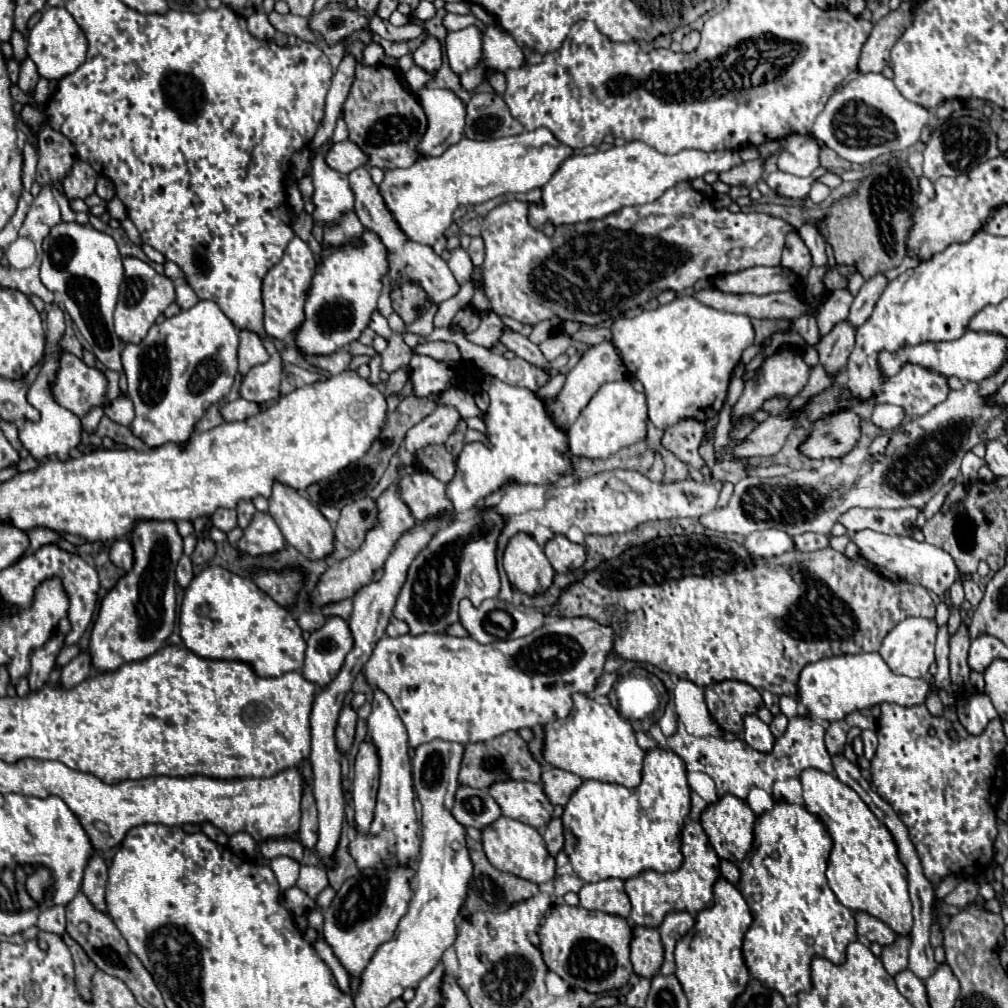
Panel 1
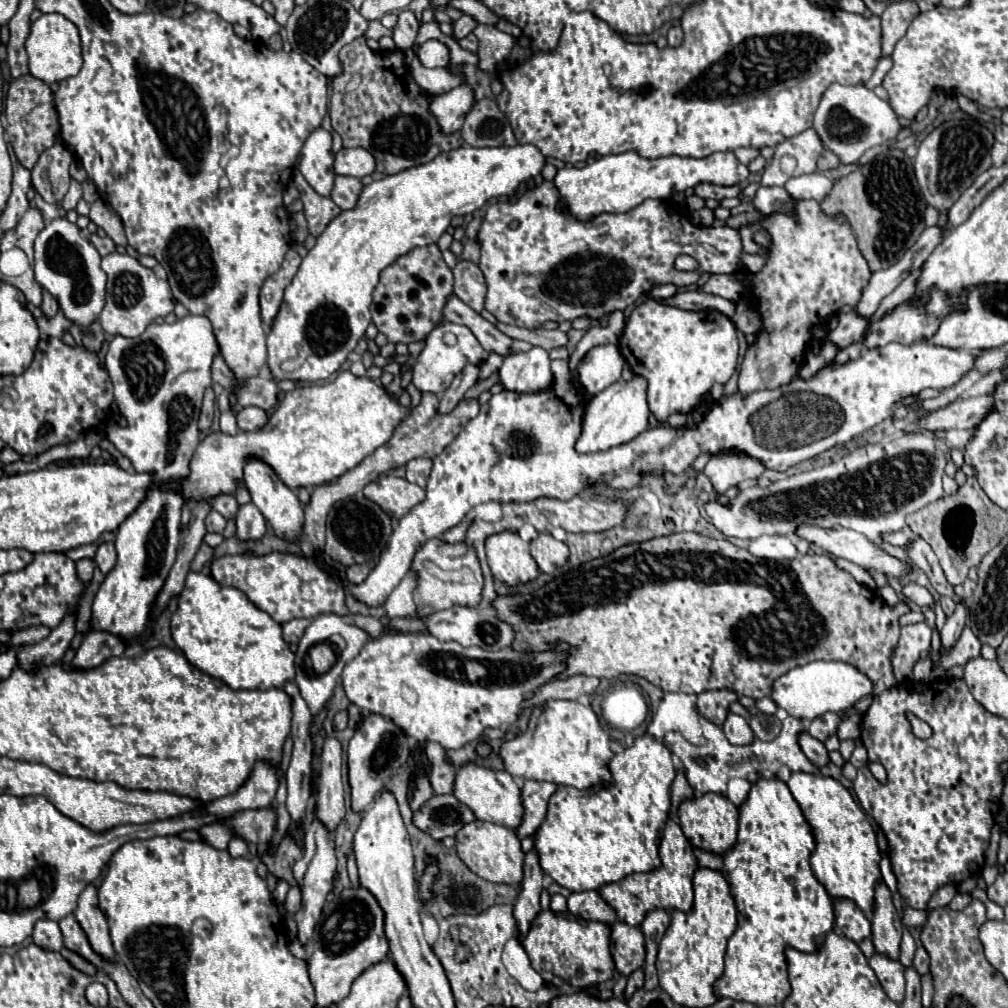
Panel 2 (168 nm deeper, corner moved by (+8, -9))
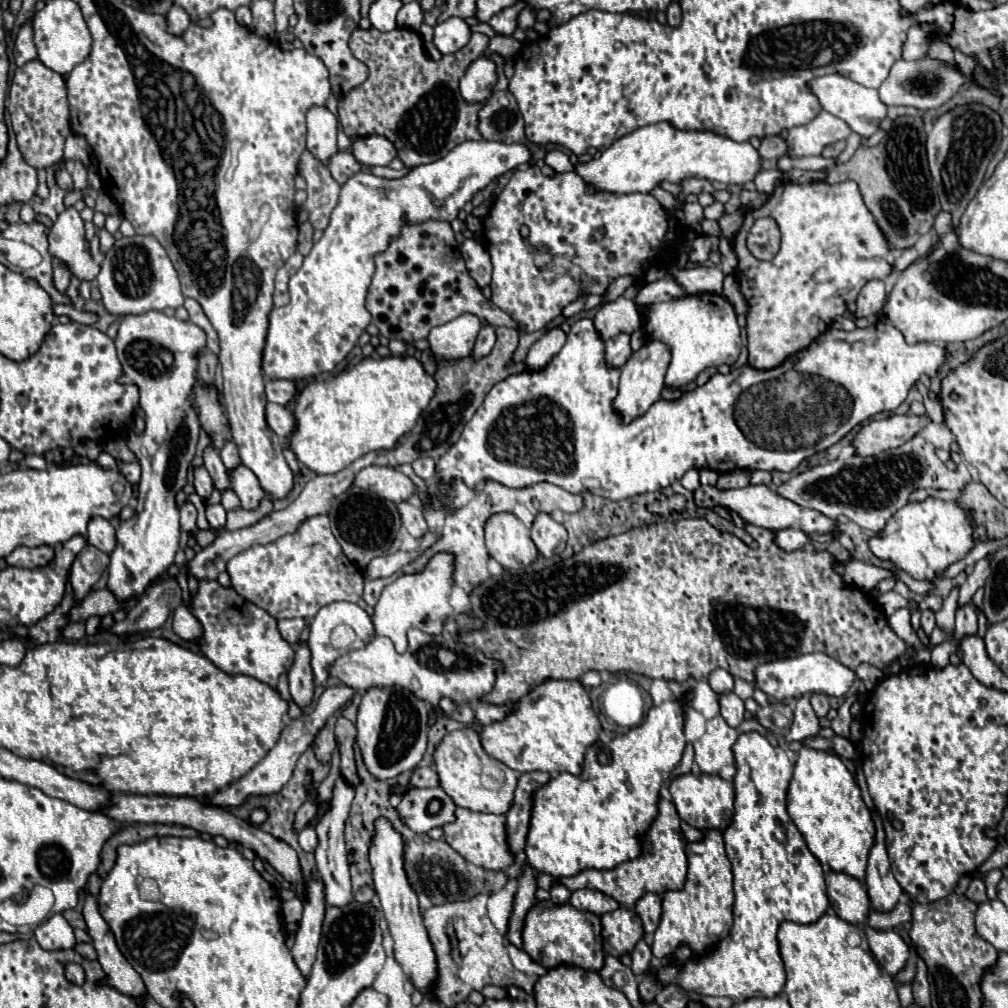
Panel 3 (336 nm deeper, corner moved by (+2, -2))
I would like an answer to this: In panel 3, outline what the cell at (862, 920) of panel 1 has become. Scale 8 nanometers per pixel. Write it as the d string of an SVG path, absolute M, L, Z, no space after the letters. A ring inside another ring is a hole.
M828 872L826 884L828 884L830 906L834 908L834 912L848 924L856 926L866 924L870 912L870 898L864 886L852 876L840 872Z

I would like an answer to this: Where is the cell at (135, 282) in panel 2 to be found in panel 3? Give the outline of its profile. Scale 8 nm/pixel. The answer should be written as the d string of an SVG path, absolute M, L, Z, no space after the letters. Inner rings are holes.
M132 236L116 240L114 248L106 252L98 274L98 290L102 294L102 304L112 316L146 314L152 310L178 308L184 302L180 292L178 274L166 254L166 250L152 236Z

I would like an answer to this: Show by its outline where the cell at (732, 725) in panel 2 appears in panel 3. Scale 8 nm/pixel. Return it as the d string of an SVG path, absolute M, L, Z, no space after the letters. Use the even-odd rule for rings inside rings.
M736 694L720 696L720 714L732 728L738 728L744 722L744 712L744 702Z

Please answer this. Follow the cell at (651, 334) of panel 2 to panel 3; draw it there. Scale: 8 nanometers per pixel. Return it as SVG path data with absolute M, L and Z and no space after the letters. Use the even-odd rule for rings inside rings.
M696 294L682 300L658 302L644 306L644 338L646 342L660 340L672 352L672 360L666 372L666 388L676 390L692 384L700 372L720 364L734 366L740 354L740 326L732 304L720 294Z

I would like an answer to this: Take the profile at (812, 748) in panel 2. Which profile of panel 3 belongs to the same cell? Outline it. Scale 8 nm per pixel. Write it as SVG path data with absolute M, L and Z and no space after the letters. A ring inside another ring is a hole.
M802 696L802 700L796 700L796 708L794 708L794 722L790 732L786 734L786 742L802 742L806 738L816 738L820 734L820 722L818 716L812 710L810 698Z

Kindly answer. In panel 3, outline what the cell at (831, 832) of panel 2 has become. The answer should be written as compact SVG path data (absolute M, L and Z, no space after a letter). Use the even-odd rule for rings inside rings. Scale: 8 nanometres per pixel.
M814 748L800 750L788 788L788 814L802 832L810 852L824 866L864 884L866 860L876 840L876 828L854 776L836 754Z

